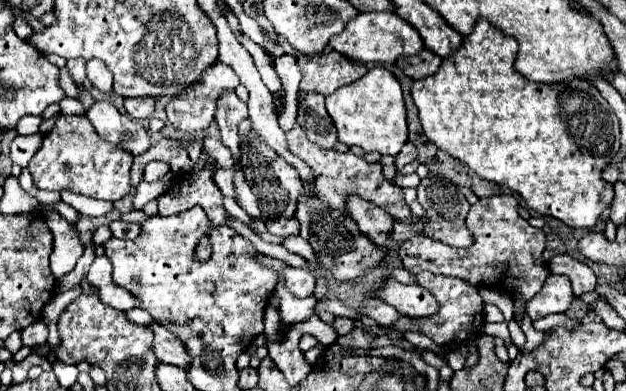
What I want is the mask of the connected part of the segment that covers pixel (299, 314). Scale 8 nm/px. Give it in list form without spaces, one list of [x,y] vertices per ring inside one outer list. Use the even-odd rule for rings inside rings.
[[[280,281],[274,289],[274,297],[278,297],[278,301],[280,301],[280,317],[286,325],[296,323],[296,321],[304,321],[314,313],[314,305],[316,305],[314,297],[296,299],[288,291],[288,287],[284,287],[284,283],[280,283]]]

